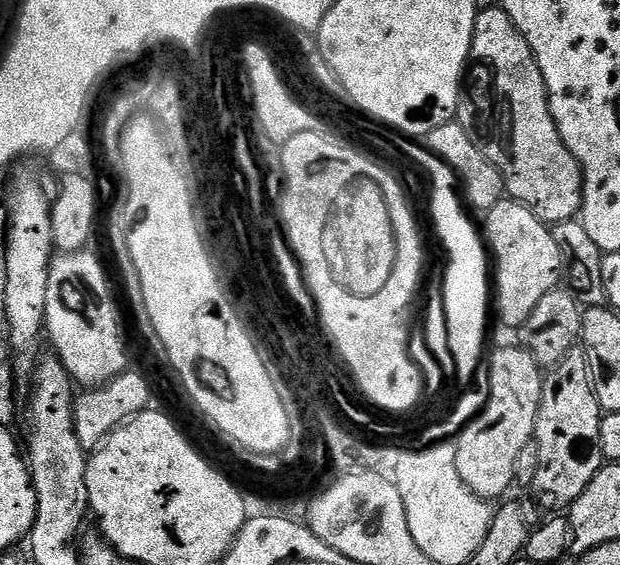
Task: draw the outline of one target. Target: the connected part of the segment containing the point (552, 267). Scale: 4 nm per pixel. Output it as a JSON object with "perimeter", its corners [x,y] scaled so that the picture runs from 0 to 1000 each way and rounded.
{"perimeter":[[[803,358],[797,368],[784,373],[782,386],[784,427],[795,451],[795,520],[805,526],[805,563],[815,575],[835,581],[856,558],[860,545],[866,545],[873,524],[903,504],[908,485],[905,439],[898,439],[898,425],[892,425],[884,395],[874,393],[852,365],[842,365],[839,358]]]}

